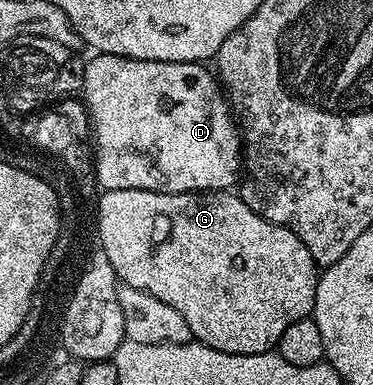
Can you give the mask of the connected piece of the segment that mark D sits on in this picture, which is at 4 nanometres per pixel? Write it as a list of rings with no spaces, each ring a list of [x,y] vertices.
[[[95,53],[92,58],[83,67],[81,101],[93,130],[93,166],[100,190],[144,189],[158,193],[227,191],[240,180],[241,134],[220,82],[206,64],[142,61],[108,53]]]

